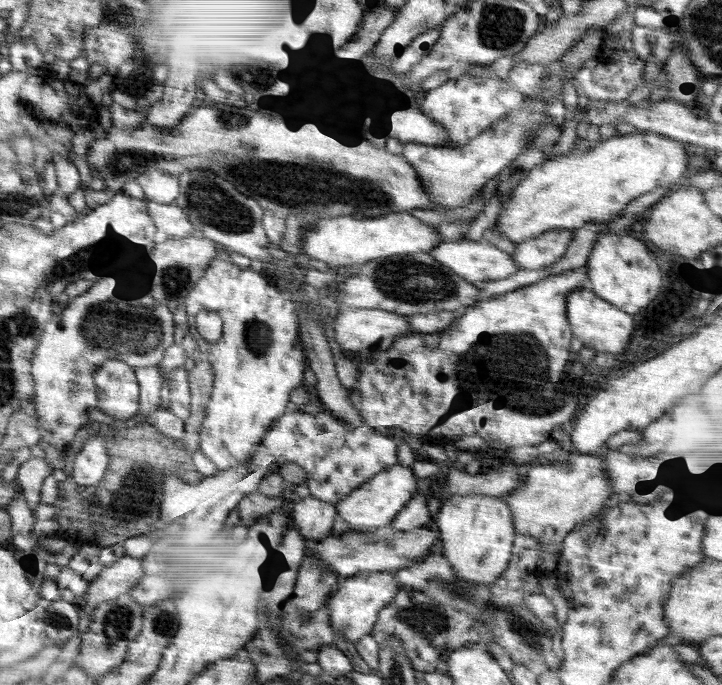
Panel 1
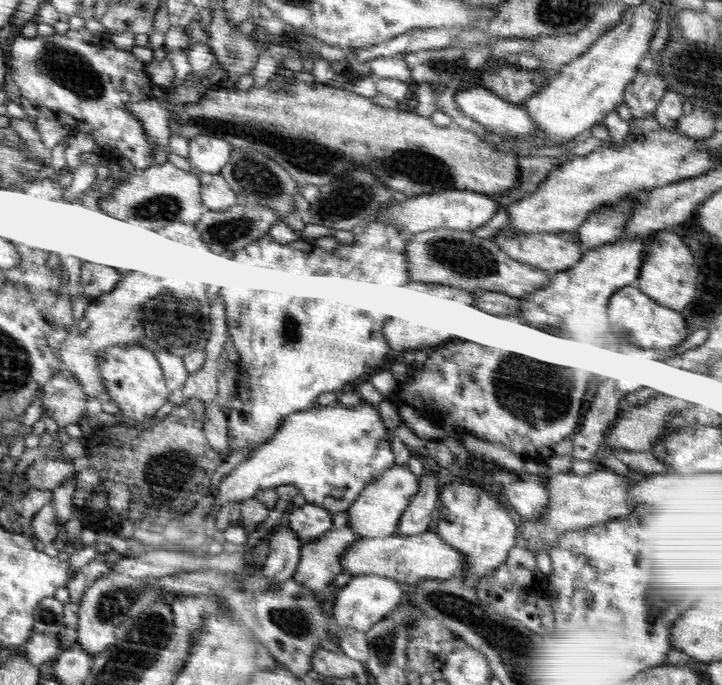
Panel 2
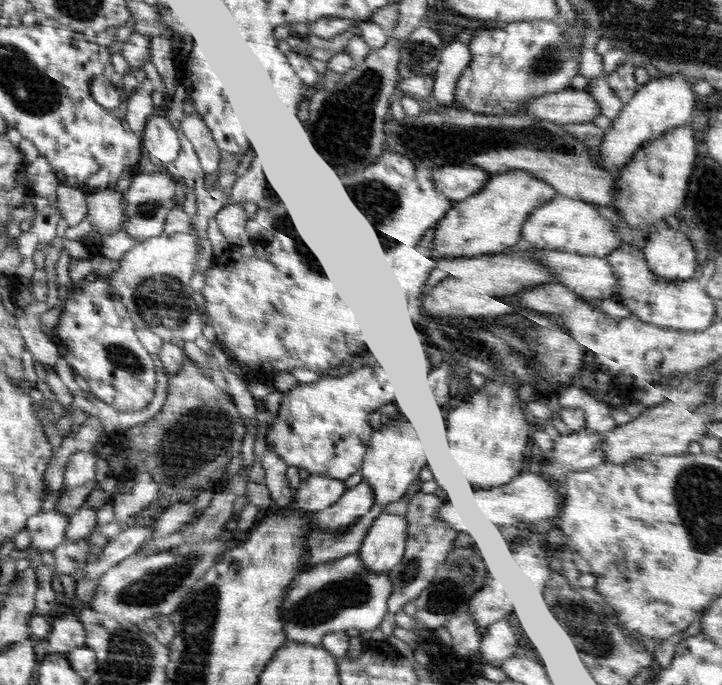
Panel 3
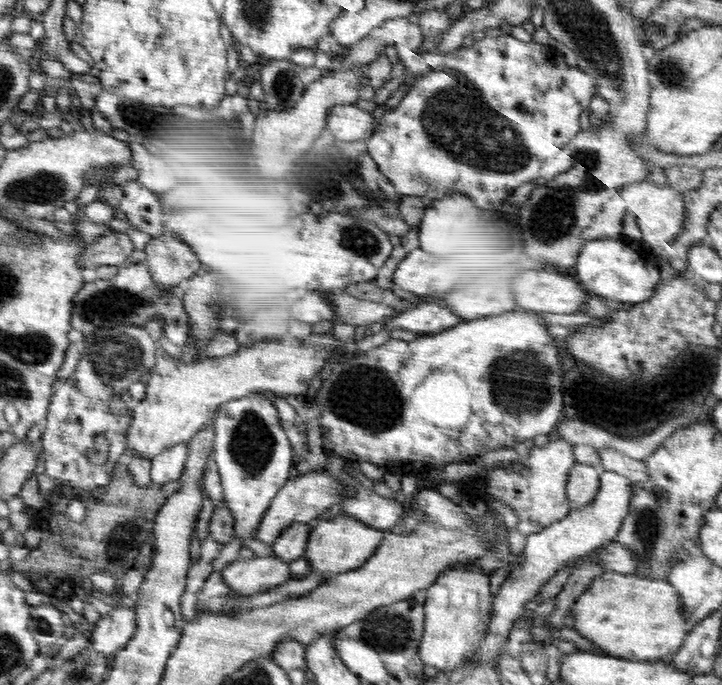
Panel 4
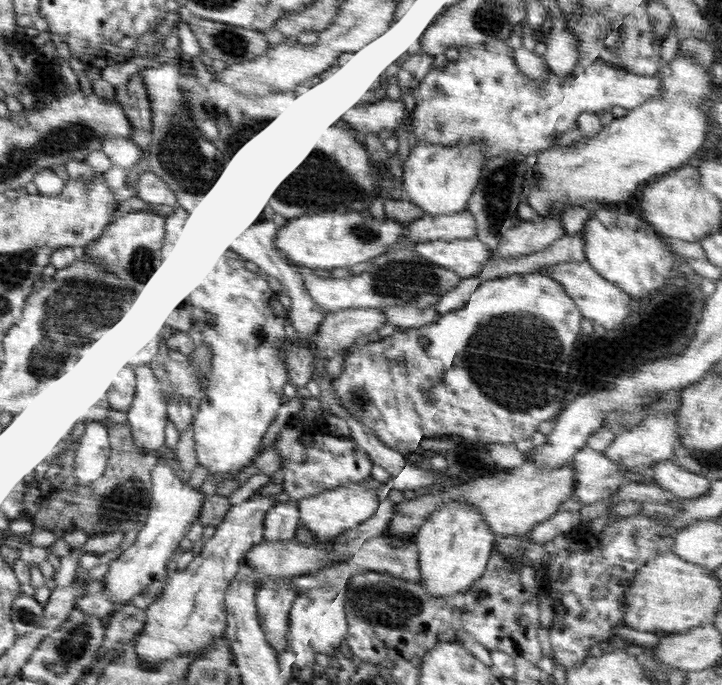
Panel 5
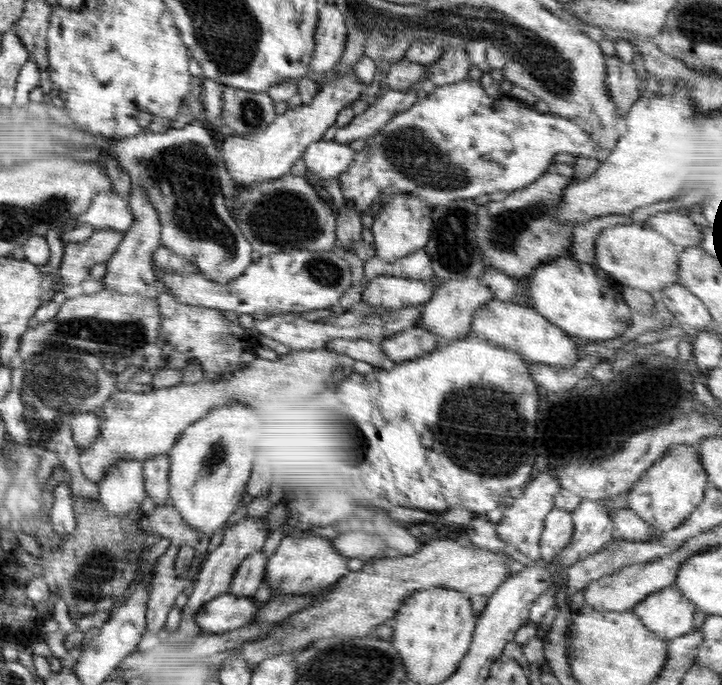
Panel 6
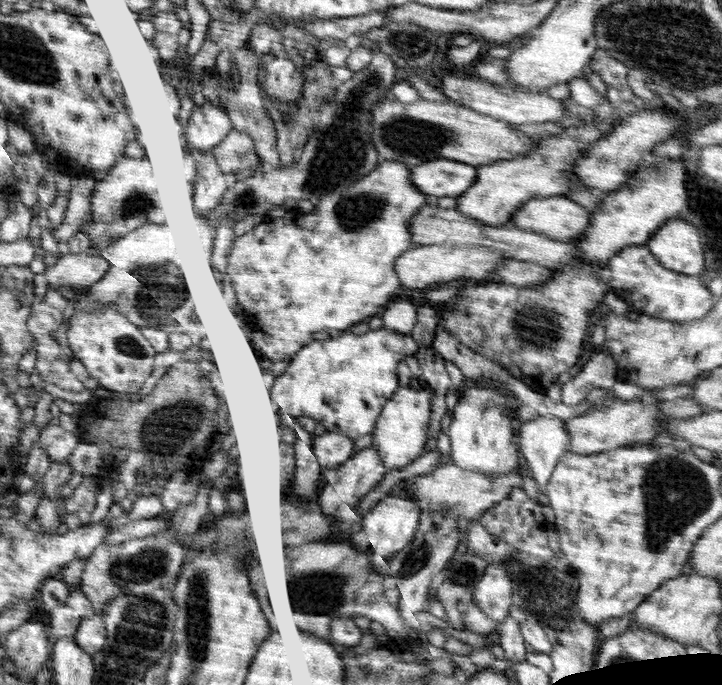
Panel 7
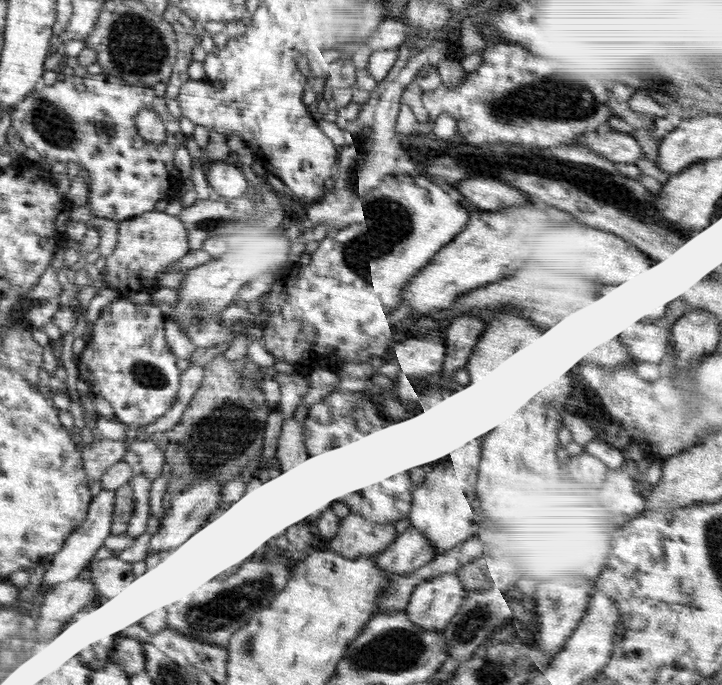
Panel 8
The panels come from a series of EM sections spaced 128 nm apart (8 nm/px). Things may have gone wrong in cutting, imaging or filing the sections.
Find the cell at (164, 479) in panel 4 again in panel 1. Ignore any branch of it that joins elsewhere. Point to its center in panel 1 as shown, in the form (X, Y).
(150, 379)

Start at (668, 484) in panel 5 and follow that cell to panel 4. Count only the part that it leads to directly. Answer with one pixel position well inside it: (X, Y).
(611, 460)

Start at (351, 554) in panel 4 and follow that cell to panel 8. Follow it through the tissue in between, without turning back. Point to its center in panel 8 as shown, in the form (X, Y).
(449, 508)

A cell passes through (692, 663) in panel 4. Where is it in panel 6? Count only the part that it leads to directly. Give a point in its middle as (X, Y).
(682, 654)

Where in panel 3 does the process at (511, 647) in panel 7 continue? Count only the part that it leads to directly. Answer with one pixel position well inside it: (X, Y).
(500, 643)

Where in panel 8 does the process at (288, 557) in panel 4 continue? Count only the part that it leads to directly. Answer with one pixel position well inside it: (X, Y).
(355, 536)

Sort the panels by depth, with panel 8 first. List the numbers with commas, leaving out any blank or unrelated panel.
8, 3, 7, 2, 1, 5, 6, 4

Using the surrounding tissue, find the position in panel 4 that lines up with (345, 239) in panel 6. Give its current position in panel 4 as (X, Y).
(393, 209)

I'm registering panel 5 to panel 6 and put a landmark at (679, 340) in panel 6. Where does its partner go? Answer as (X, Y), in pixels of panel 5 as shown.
(705, 290)

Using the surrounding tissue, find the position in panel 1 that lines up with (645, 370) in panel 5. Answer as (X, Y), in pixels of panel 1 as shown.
(655, 373)

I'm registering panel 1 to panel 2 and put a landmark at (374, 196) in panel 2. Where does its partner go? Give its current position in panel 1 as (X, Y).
(330, 221)

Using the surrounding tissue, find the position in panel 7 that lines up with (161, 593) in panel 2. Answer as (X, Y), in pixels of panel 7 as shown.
(162, 571)

